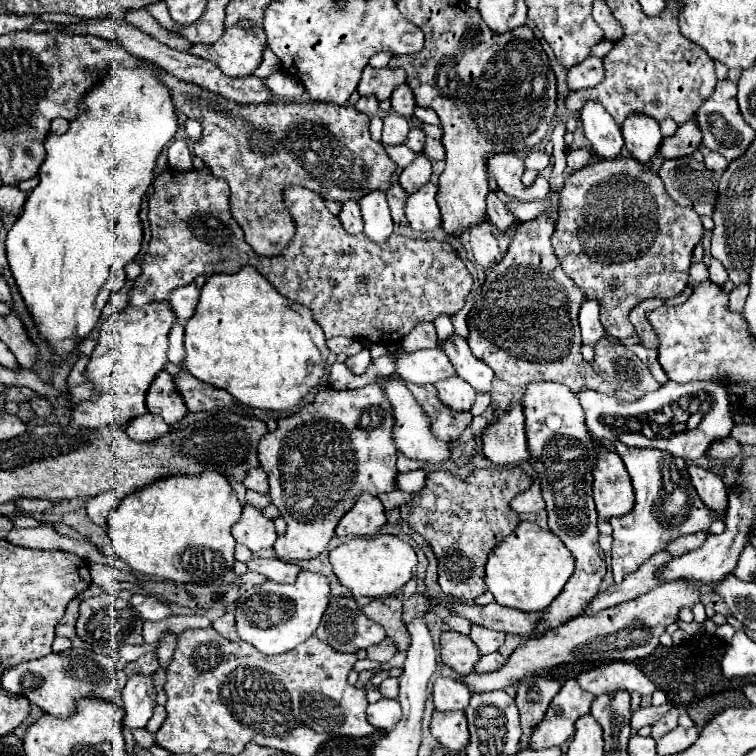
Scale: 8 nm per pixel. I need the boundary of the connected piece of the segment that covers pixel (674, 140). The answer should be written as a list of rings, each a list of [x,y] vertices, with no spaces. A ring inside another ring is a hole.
[[[690,120],[688,124],[682,124],[674,136],[664,138],[664,144],[660,144],[660,158],[682,158],[682,156],[690,156],[698,144],[702,142],[700,130],[696,126],[694,120]]]

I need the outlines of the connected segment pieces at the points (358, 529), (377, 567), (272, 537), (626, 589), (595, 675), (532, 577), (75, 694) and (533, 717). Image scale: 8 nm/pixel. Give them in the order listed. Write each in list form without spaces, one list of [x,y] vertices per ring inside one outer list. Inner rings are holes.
[[[360,496],[336,526],[336,536],[374,536],[386,524],[386,512],[378,498]]]
[[[374,536],[374,538],[352,538],[330,552],[330,564],[340,584],[344,584],[354,598],[360,596],[384,596],[400,590],[412,576],[418,564],[414,548],[398,536]]]
[[[250,504],[244,506],[240,520],[232,526],[232,536],[238,544],[248,546],[254,554],[260,550],[270,550],[278,538],[274,522],[268,520],[260,508],[254,508]]]
[[[658,552],[656,556],[652,556],[650,560],[646,560],[636,572],[628,574],[624,578],[622,584],[612,584],[608,590],[604,592],[598,592],[584,614],[596,614],[600,610],[606,610],[606,608],[612,608],[612,606],[618,606],[622,602],[628,602],[628,600],[634,600],[642,594],[646,594],[648,590],[656,588],[658,586],[658,580],[654,576],[656,568],[660,568],[662,564],[666,564],[672,556],[668,552]]]
[[[610,662],[590,672],[582,672],[576,680],[580,688],[592,692],[594,696],[616,690],[640,692],[642,696],[650,696],[656,690],[656,686],[644,676],[642,668],[632,662]]]
[[[522,520],[516,530],[490,552],[484,582],[498,604],[524,612],[542,612],[560,594],[572,572],[574,556],[562,540],[538,524]]]
[[[76,648],[76,652],[64,650],[60,654],[50,652],[48,656],[42,656],[40,660],[28,660],[24,664],[16,664],[16,668],[8,668],[2,676],[2,686],[6,688],[8,694],[16,696],[22,694],[36,706],[40,706],[42,712],[48,712],[52,716],[66,718],[74,712],[74,702],[80,696],[96,696],[96,698],[106,698],[114,706],[122,708],[122,688],[126,684],[124,678],[124,660],[114,658],[114,656],[104,656],[96,654],[92,650]]]
[[[528,676],[522,682],[518,682],[516,706],[520,710],[520,722],[522,722],[522,738],[520,738],[522,748],[528,748],[532,728],[544,718],[552,698],[560,692],[560,686],[562,684],[554,678],[542,678],[542,676]]]

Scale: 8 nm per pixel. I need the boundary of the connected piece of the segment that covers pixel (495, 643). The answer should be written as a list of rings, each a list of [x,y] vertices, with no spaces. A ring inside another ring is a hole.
[[[474,626],[470,630],[470,638],[472,642],[478,646],[480,654],[490,654],[490,652],[496,652],[502,642],[504,642],[504,634],[502,632],[496,632],[496,630],[486,630],[482,626]]]

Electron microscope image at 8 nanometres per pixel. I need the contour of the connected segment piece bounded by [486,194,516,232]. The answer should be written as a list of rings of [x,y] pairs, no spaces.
[[[488,194],[488,200],[486,200],[486,202],[488,202],[488,210],[486,210],[486,212],[488,212],[492,224],[494,224],[496,228],[508,232],[510,226],[516,222],[516,220],[512,218],[512,214],[506,210],[506,206],[498,200],[496,194]]]

